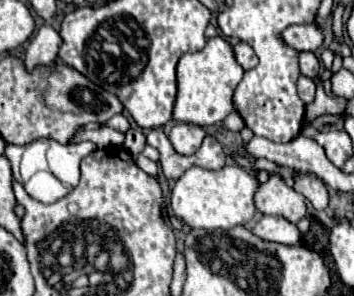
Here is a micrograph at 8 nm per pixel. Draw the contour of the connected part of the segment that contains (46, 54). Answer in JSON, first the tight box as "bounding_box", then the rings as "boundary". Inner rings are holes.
{"bounding_box":[25,26,61,70],"boundary":[[[41,26],[37,34],[29,40],[29,46],[25,52],[27,70],[39,64],[45,64],[45,66],[53,64],[57,58],[59,46],[61,46],[61,36],[57,34],[57,30],[51,26]]]}

